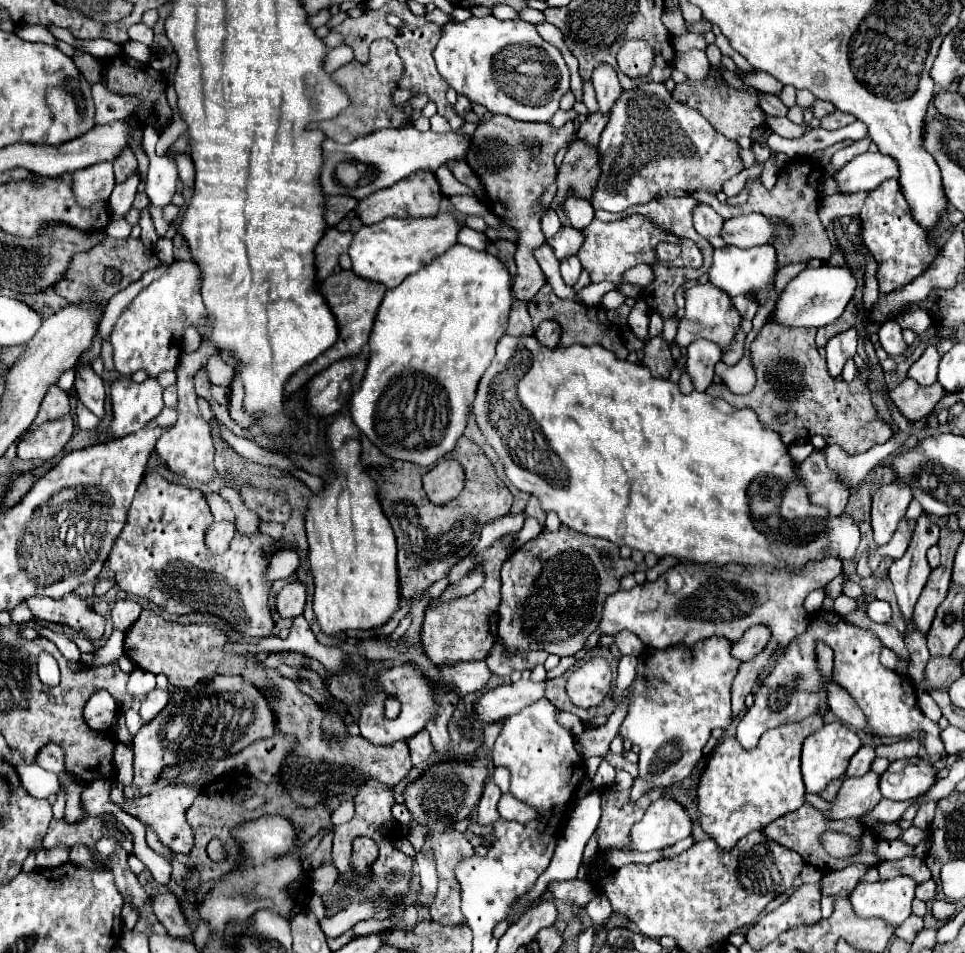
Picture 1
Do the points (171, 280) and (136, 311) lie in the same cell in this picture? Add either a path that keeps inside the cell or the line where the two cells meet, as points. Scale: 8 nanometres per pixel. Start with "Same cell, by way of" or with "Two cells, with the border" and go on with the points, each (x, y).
Same cell, by way of (152, 300)

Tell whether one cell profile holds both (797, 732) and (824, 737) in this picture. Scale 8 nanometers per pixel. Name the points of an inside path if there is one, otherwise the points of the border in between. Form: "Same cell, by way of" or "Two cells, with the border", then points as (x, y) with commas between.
Two cells, with the border (807, 792), (804, 785), (801, 770), (802, 747), (804, 741), (812, 733), (814, 733), (814, 731), (817, 731), (820, 727), (823, 727), (825, 724)

